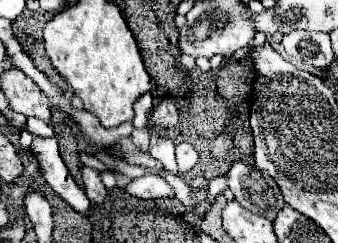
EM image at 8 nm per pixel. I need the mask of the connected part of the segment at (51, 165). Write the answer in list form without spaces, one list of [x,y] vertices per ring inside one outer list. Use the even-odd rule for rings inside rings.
[[[34,136],[30,150],[36,156],[40,170],[44,174],[46,182],[54,188],[54,192],[60,194],[76,212],[86,214],[90,208],[90,200],[88,200],[86,192],[68,174],[68,168],[64,166],[64,162],[58,154],[56,136],[50,136],[50,138]]]

